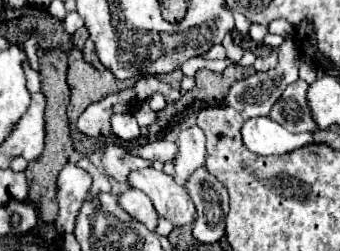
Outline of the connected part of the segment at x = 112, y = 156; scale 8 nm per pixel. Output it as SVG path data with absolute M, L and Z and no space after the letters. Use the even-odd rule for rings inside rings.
M112 143L106 147L106 153L104 153L104 159L102 159L102 165L104 165L104 171L108 175L112 175L114 179L118 181L126 181L126 175L134 169L142 169L142 167L150 167L152 163L150 161L144 161L144 159L136 159L126 153L124 147Z

